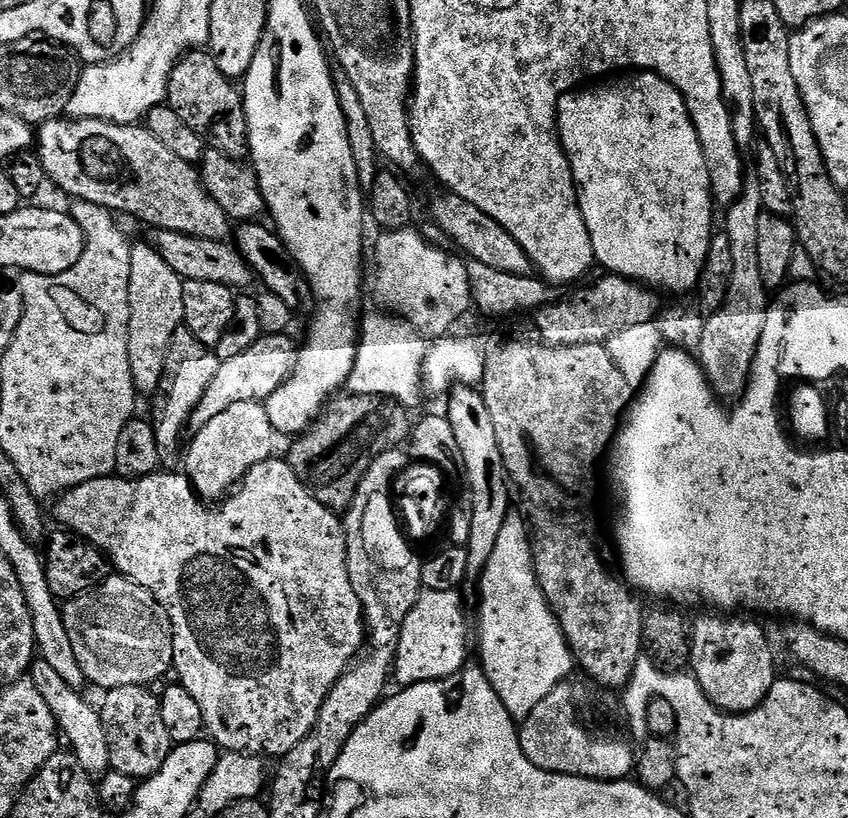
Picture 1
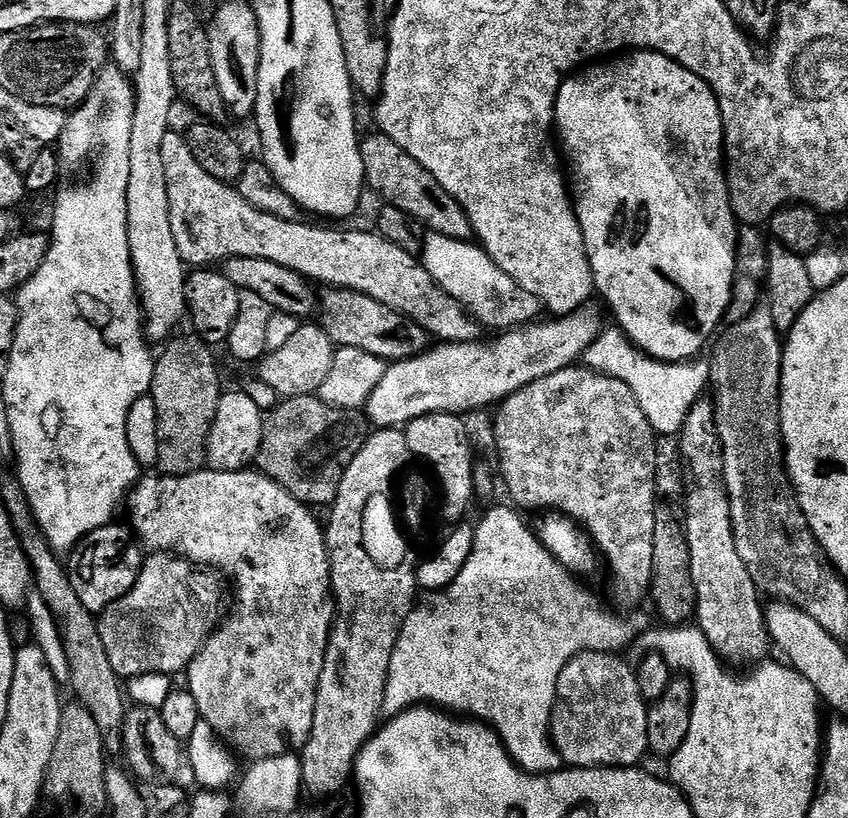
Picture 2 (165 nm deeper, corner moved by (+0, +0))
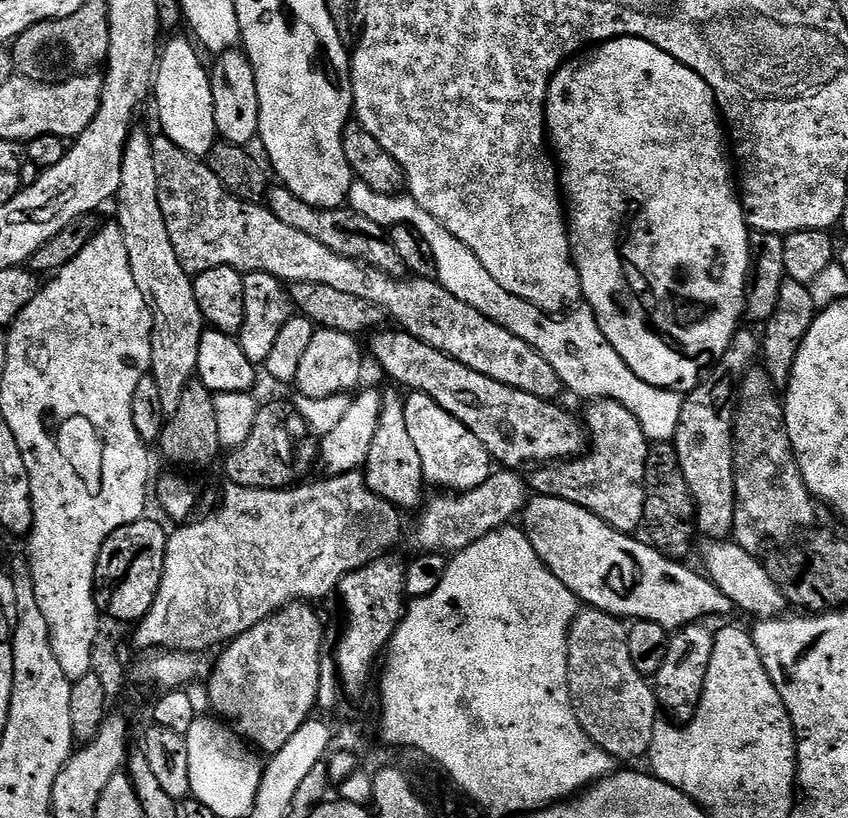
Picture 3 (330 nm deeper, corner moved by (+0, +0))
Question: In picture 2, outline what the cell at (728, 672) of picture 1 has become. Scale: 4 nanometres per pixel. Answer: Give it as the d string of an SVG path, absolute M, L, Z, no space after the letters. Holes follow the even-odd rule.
M702 398L694 402L690 414L686 414L686 422L680 431L678 443L680 443L680 460L684 463L684 484L688 487L688 493L684 496L682 523L690 546L690 574L696 591L695 623L702 630L702 634L706 634L710 646L720 655L721 660L729 665L755 665L769 655L768 627L764 625L764 608L762 603L760 604L762 593L756 588L754 578L750 578L750 570L746 570L738 554L738 546L734 546L730 502L728 492L724 488L722 446L718 438L718 426L711 399Z

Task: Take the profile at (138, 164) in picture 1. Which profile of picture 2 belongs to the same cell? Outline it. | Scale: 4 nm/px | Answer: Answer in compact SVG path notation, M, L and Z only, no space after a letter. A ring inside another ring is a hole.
M169 130L166 138L162 138L162 162L166 162L166 186L170 190L170 226L174 226L174 242L178 242L178 254L184 259L185 265L216 266L230 258L266 258L270 262L278 262L278 266L294 270L317 285L345 288L374 298L374 302L385 304L390 310L408 317L437 341L474 344L481 339L481 325L464 311L461 304L440 289L438 282L434 282L434 278L430 278L424 269L423 263L399 246L386 242L379 232L339 232L336 228L319 228L316 224L262 214L262 210L250 206L250 202L246 202L246 198L242 198L233 185L224 184L218 178L206 174L198 158L194 158L187 139L181 133L179 136L176 130Z

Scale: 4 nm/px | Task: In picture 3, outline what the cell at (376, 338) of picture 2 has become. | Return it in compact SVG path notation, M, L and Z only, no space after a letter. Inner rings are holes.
M403 330L384 331L377 331L371 337L372 356L380 363L381 370L394 383L401 384L396 386L408 392L426 394L434 398L442 410L454 414L454 418L458 418L458 422L486 446L497 465L520 470L523 464L544 466L549 462L575 458L585 451L583 423L577 417L575 420L566 409L559 408L559 403L494 382L494 378L486 378L486 374L462 366L462 362L442 354L442 350L434 350L434 346L414 338L414 334Z

